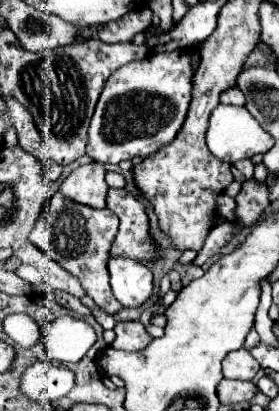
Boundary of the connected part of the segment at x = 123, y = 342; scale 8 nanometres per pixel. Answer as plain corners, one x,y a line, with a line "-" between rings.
140,320
130,322
116,322
116,340
112,342
112,348
116,350
142,350
152,342
152,336
148,334
146,326

